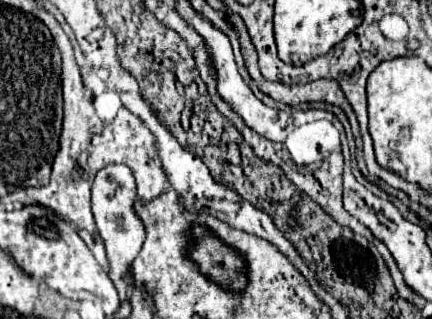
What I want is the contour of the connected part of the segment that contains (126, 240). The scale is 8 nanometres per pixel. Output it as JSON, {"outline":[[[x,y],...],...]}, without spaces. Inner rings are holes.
{"outline":[[[111,164],[97,172],[93,182],[93,216],[97,222],[97,230],[107,248],[109,278],[113,280],[121,300],[127,298],[127,288],[129,288],[127,272],[131,270],[131,262],[139,254],[141,244],[145,240],[143,224],[139,222],[133,210],[133,200],[135,200],[135,180],[125,164]]]}

